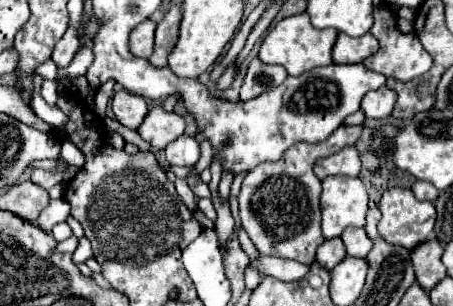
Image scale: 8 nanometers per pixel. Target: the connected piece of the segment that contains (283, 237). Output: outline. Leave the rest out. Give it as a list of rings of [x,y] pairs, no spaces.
[[[341,125],[325,141],[295,143],[281,155],[281,159],[261,163],[245,177],[239,193],[241,223],[261,255],[293,259],[307,265],[315,261],[315,251],[325,241],[325,237],[321,233],[319,211],[321,181],[313,173],[313,163],[317,157],[333,155],[345,145],[355,145],[359,133],[359,127]]]

